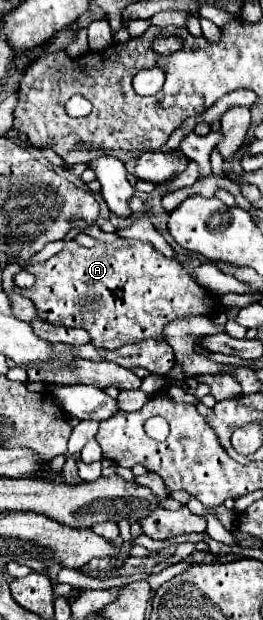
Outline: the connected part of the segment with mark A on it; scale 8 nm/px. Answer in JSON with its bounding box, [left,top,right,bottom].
[18,238,220,350]

